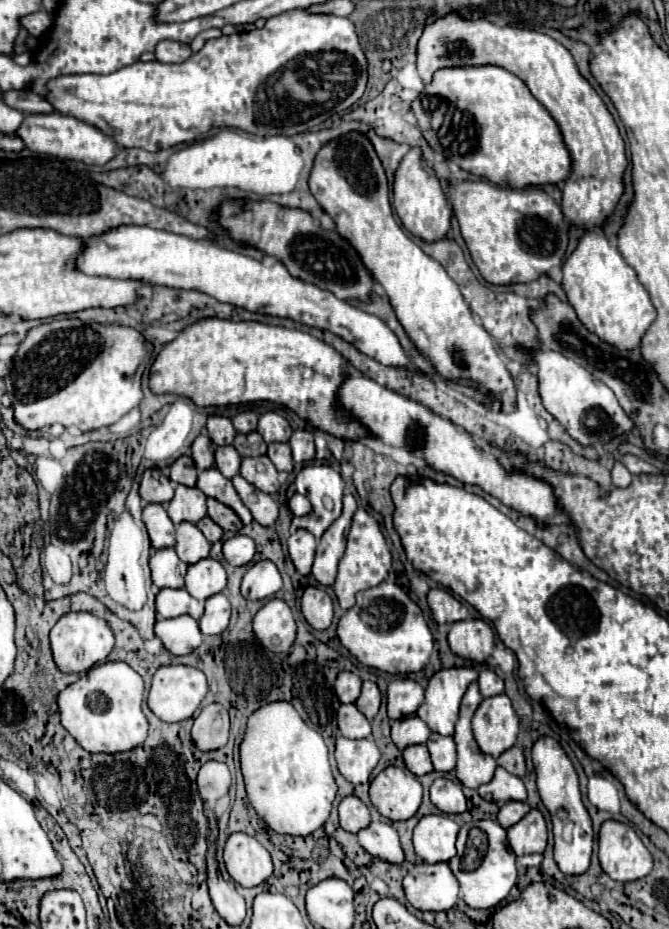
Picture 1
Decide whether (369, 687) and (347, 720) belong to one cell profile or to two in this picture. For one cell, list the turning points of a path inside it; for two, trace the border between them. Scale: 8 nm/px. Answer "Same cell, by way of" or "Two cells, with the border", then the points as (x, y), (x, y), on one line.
Two cells, with the border (355, 704), (355, 706), (366, 716), (366, 719), (372, 721)

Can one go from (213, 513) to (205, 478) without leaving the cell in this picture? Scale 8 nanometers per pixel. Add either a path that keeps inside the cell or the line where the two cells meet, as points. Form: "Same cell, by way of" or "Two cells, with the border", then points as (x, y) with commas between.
Two cells, with the border (209, 498), (217, 499), (220, 503), (230, 507), (242, 520), (243, 526)

